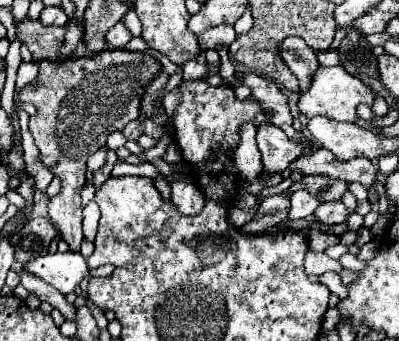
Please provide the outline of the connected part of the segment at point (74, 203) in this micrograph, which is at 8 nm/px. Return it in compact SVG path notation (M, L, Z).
M104 50L96 56L84 56L74 58L64 64L56 62L42 62L38 78L28 84L18 98L22 102L30 102L36 108L36 114L30 118L30 132L36 140L36 146L40 150L42 164L62 182L62 190L48 200L48 216L52 224L62 234L64 242L70 246L70 250L78 252L80 244L84 240L82 234L82 206L80 206L80 190L86 182L86 160L96 150L100 150L106 144L106 138L122 130L128 122L136 120L140 116L140 102L142 102L142 90L146 90L146 84L150 84L150 78L162 70L162 64L158 58L146 54L146 52L132 52L132 50Z

